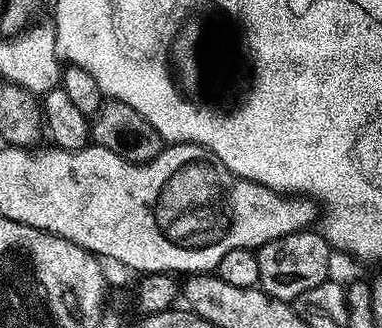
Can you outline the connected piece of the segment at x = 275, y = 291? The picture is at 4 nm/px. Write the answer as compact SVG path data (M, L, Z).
M318 230L294 231L285 237L277 237L258 248L261 277L259 287L272 299L293 301L301 293L328 282L327 270L331 267L333 248Z

